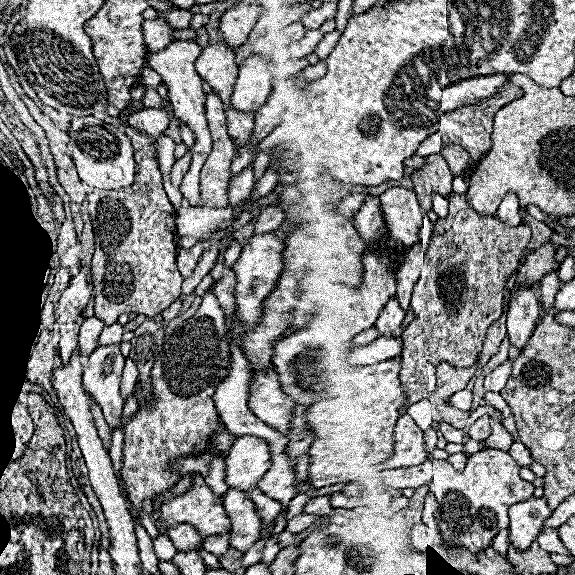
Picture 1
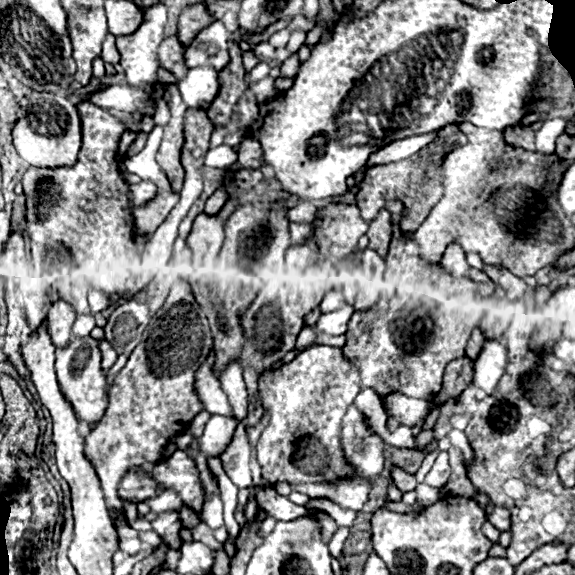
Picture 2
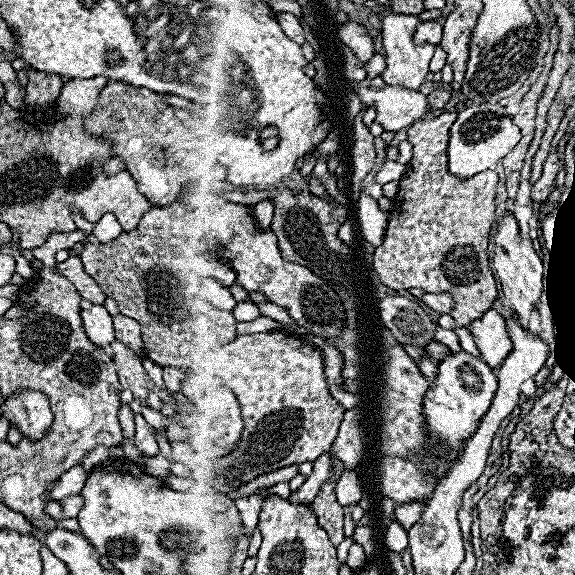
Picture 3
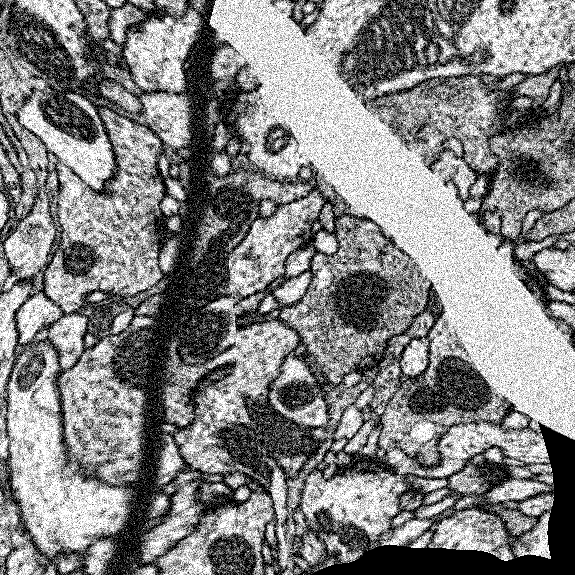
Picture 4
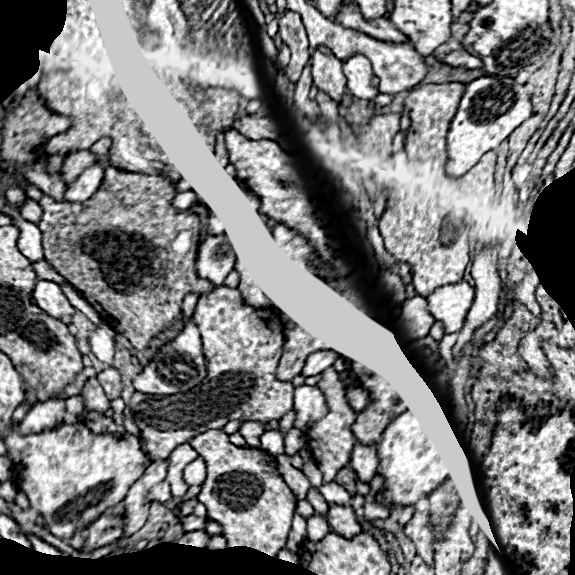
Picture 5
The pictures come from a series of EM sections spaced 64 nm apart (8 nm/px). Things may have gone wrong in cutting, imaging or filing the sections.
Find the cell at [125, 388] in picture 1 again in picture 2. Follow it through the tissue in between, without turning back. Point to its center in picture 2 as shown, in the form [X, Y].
[110, 356]

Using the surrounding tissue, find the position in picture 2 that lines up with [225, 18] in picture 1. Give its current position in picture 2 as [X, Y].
[182, 10]

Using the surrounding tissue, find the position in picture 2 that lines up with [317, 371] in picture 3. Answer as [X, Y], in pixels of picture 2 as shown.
[282, 395]

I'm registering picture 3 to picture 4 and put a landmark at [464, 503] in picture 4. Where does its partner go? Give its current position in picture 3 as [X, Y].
[18, 517]

